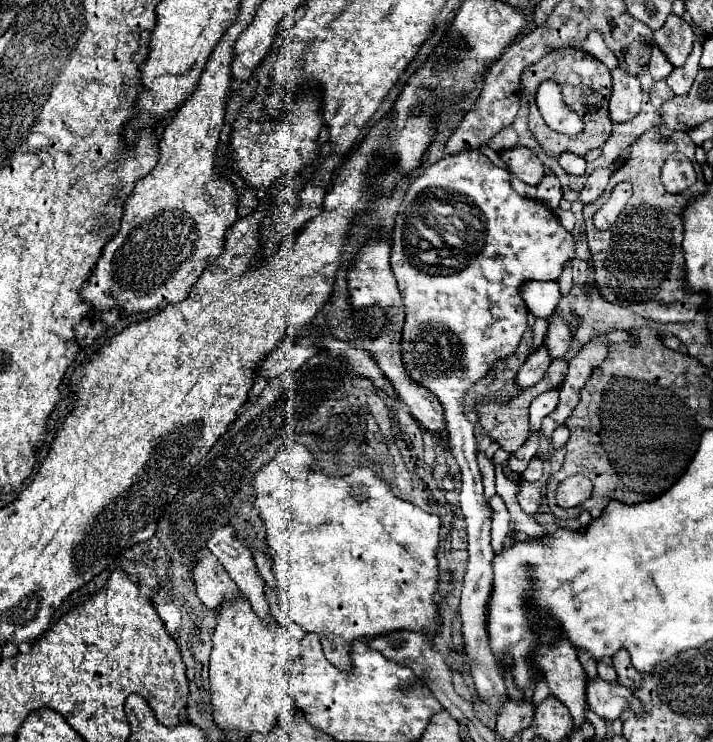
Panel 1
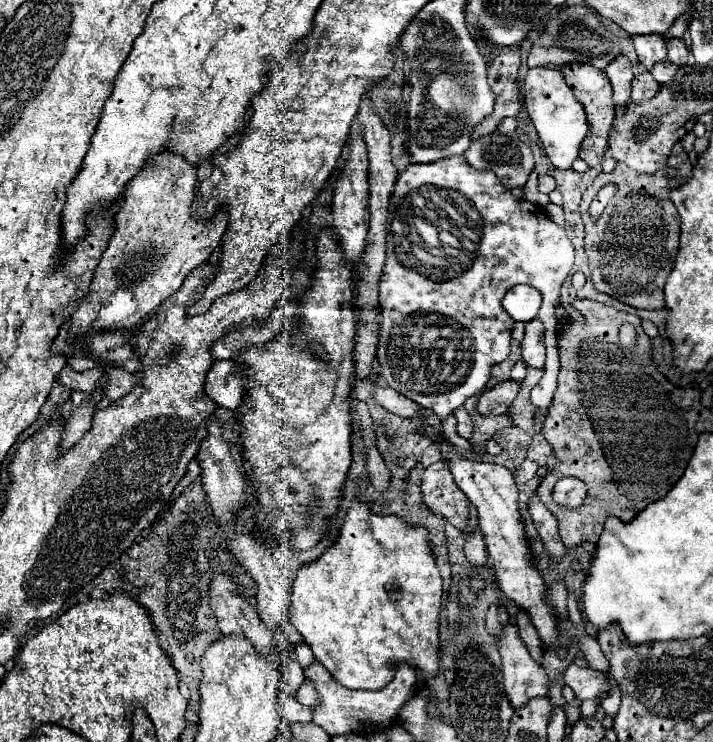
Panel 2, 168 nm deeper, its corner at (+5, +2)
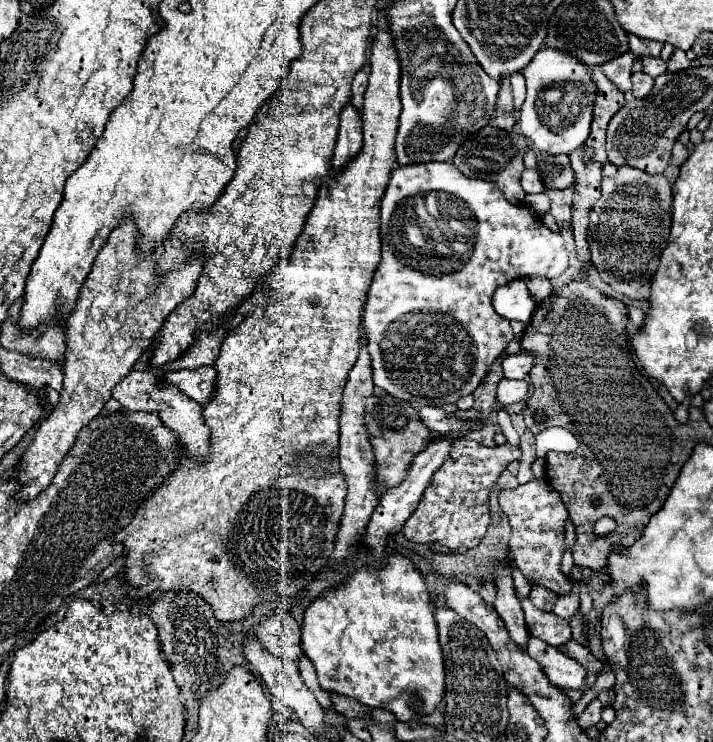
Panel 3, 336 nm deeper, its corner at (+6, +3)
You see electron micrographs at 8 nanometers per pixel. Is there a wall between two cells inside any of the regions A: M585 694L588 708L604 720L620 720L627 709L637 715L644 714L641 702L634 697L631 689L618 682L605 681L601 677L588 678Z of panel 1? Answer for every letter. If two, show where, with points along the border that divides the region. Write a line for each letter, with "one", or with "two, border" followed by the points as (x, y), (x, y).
A: one

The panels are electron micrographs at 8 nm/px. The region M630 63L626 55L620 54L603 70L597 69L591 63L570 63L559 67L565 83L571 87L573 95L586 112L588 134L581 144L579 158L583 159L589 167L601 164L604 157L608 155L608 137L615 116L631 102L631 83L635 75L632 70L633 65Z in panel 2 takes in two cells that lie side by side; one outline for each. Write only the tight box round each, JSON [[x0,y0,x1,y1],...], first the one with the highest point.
[[603,55,635,110],[559,63,619,167]]

